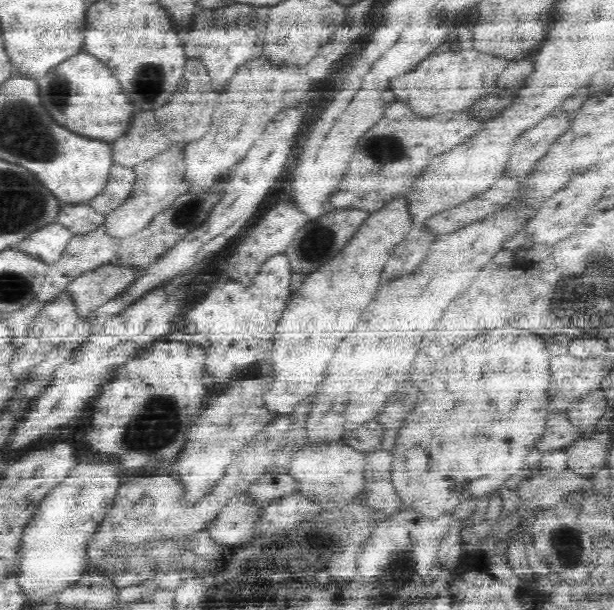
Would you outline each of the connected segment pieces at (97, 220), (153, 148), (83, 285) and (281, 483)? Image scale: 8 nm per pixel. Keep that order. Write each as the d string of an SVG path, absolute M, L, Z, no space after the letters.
M86 202L74 204L74 206L64 206L60 209L55 222L68 227L74 234L82 235L103 226L105 216L94 208L90 208Z
M140 112L132 122L132 130L128 130L124 138L118 138L111 147L115 164L136 166L168 150L168 144L170 140L158 126L154 114Z
M108 264L83 272L66 287L65 292L73 302L77 316L85 317L117 298L138 275L139 272L131 268L116 268Z
M266 474L262 476L250 490L250 496L254 496L258 502L264 504L272 504L274 500L286 496L286 494L294 494L298 492L300 482L292 476L292 474Z

